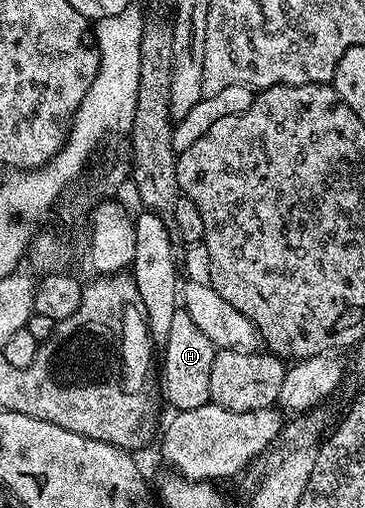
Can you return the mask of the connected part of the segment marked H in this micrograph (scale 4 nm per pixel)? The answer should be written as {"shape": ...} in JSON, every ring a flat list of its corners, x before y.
{"shape":[[178,309,173,312,173,320,169,327,169,340,162,343,161,358,163,354,163,392,167,396,167,402,172,406,172,411,188,410,189,408,201,408,211,402,209,396,209,372,213,372,213,360,217,348,197,324,193,324,192,317,185,309]]}

